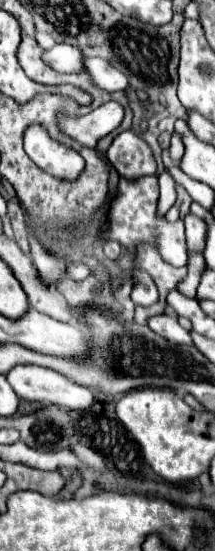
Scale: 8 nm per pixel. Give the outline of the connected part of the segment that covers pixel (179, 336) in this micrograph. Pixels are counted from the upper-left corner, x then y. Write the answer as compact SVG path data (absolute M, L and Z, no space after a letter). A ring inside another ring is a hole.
M166 311L166 313L162 313L162 315L150 317L150 319L148 319L148 327L150 327L154 333L158 333L158 335L170 339L172 343L178 343L178 345L192 345L190 333L180 327L178 317L176 317L174 313L170 313L170 311Z

